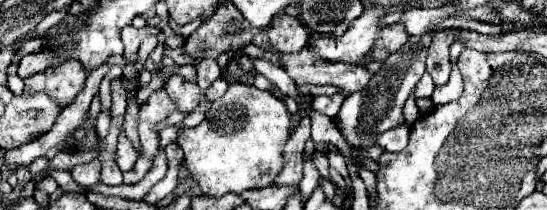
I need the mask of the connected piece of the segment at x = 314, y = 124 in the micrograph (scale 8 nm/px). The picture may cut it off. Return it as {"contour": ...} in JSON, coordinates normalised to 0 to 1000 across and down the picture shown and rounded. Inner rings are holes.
{"contour":[[[570,514],[565,524],[563,552],[569,552],[569,662],[576,681],[605,676],[618,705],[629,748],[675,748],[684,767],[693,757],[693,719],[698,719],[695,695],[687,690],[669,719],[649,710],[649,700],[642,700],[631,676],[611,567],[598,557]]]}

